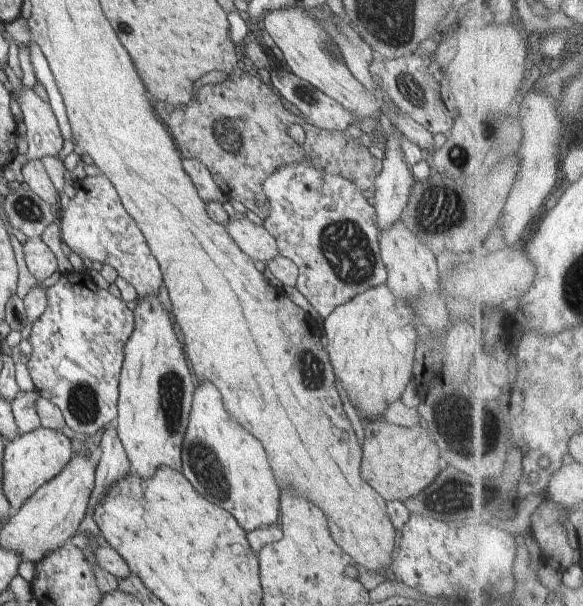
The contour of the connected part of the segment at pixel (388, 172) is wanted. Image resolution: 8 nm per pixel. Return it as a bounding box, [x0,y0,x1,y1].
[374,136,415,234]

